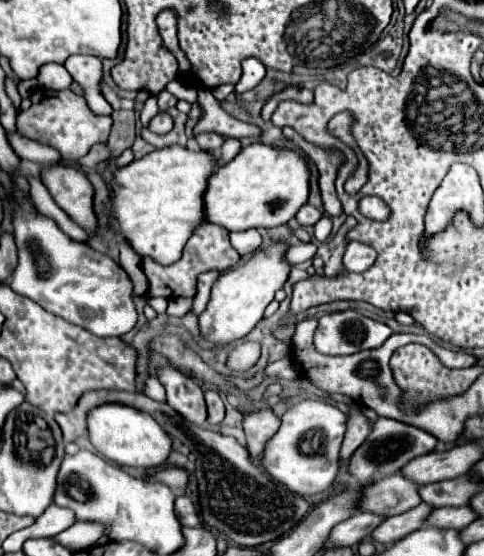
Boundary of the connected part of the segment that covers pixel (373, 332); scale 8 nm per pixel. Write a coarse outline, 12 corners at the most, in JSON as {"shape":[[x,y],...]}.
{"shape":[[355,310],[319,318],[315,348],[349,356],[393,330]]}

